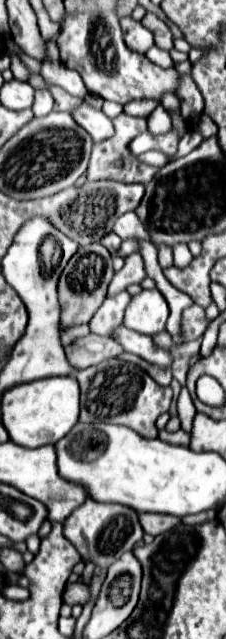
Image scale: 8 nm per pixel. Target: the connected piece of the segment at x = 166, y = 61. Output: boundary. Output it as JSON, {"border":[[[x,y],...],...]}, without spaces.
{"border":[[[153,46],[145,56],[147,56],[153,64],[157,64],[157,66],[161,66],[161,68],[169,68],[169,66],[173,66],[173,60],[171,60],[169,52],[159,50],[157,46]]]}

